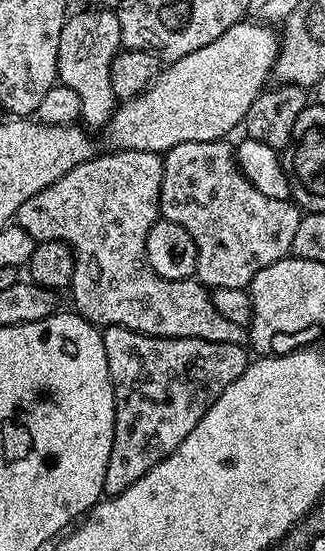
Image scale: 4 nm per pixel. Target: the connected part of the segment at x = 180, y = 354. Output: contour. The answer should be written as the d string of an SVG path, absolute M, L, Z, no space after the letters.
M105 327L102 331L106 349L106 365L110 369L110 381L116 402L114 421L114 445L110 449L110 461L106 465L104 495L111 497L130 489L138 477L146 477L158 461L170 457L189 433L194 433L194 425L202 421L206 409L218 401L218 397L232 390L234 381L242 377L248 368L250 355L241 345L226 345L222 341L202 341L194 337L167 339L157 335L143 335L125 327Z

